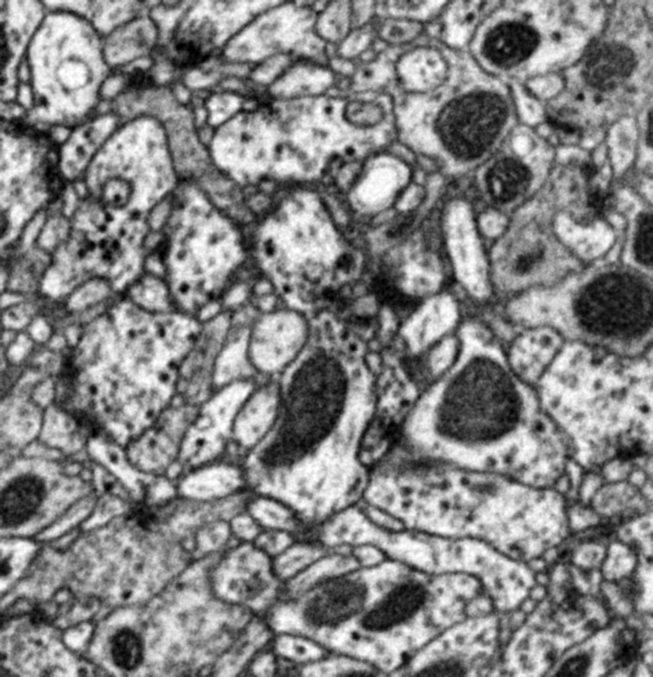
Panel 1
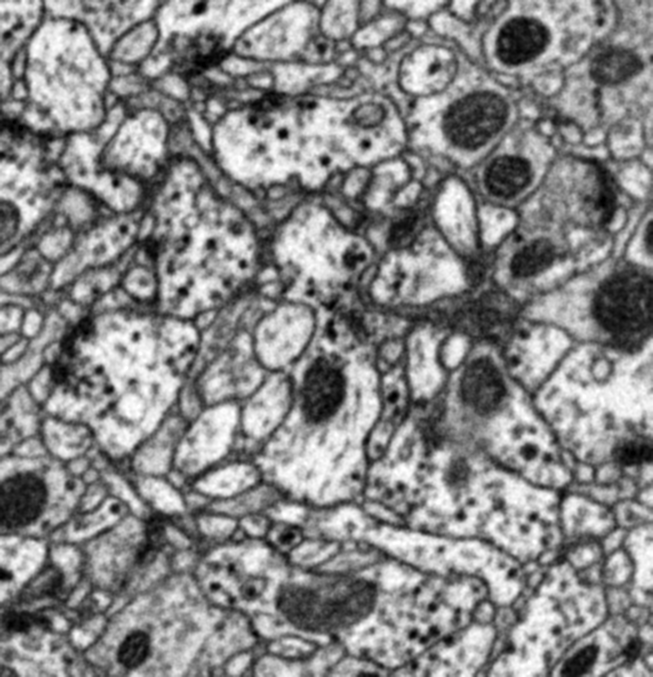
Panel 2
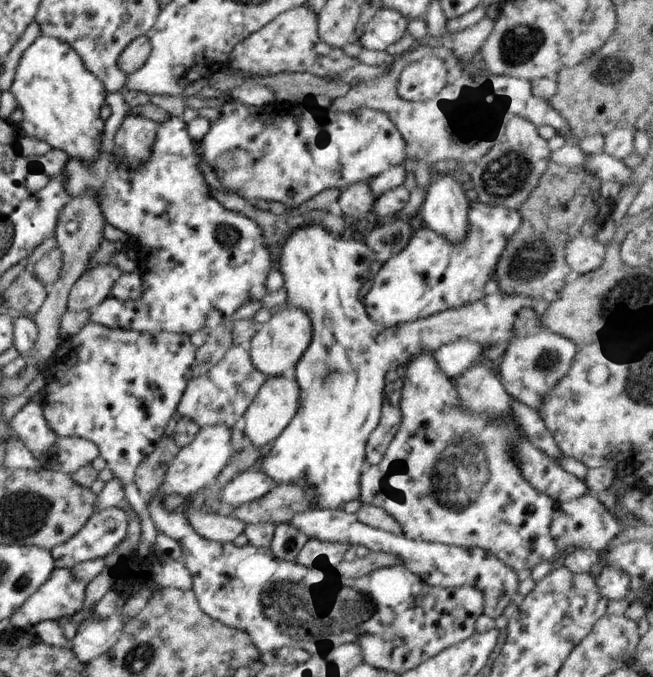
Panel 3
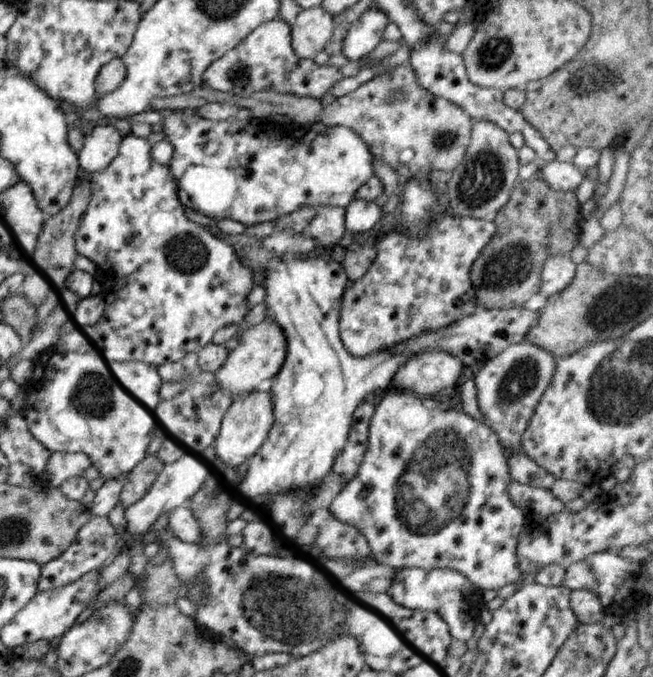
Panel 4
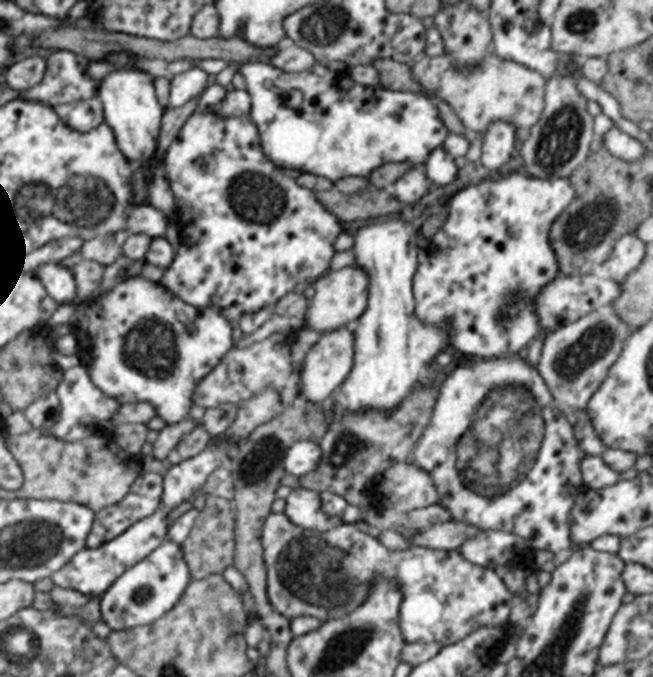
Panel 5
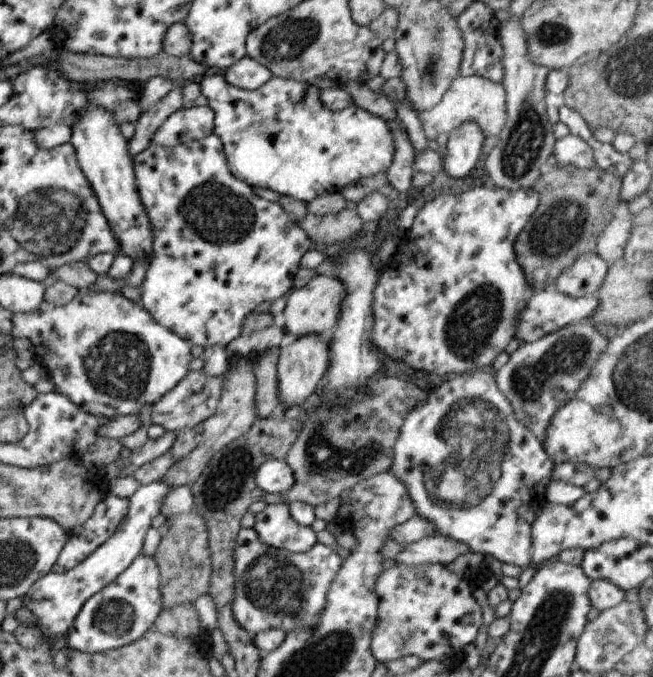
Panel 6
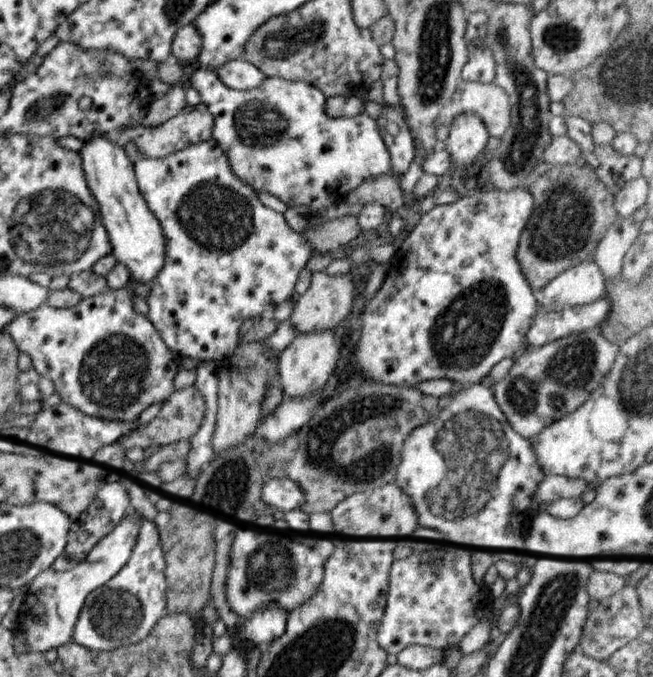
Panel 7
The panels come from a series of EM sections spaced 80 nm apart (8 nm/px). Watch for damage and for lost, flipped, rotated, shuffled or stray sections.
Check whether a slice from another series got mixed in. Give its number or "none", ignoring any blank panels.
none

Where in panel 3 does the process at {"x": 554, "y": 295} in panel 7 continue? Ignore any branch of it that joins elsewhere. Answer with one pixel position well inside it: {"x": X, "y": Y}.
{"x": 584, "y": 254}

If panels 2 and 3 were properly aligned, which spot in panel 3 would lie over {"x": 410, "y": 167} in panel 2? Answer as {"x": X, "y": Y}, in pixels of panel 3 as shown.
{"x": 403, "y": 175}

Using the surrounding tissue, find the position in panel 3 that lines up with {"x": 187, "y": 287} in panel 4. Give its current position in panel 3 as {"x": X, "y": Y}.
{"x": 220, "y": 264}

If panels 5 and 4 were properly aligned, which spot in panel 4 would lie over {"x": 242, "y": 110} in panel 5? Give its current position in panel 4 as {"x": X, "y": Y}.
{"x": 162, "y": 162}

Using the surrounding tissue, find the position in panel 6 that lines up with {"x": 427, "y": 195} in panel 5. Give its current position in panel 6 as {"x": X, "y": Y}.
{"x": 390, "y": 211}

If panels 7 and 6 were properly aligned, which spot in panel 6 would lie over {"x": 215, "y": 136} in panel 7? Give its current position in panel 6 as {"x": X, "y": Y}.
{"x": 216, "y": 132}

